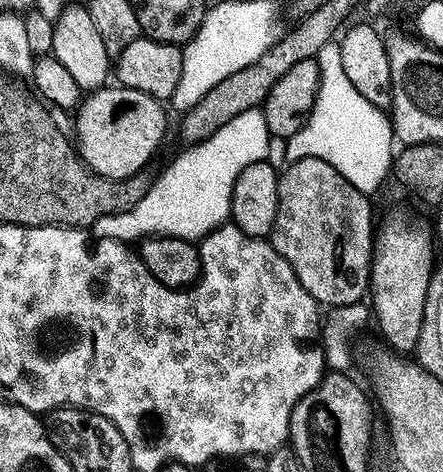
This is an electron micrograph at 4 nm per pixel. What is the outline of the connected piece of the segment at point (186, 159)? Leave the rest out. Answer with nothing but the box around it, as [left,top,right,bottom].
[94,108,272,244]

